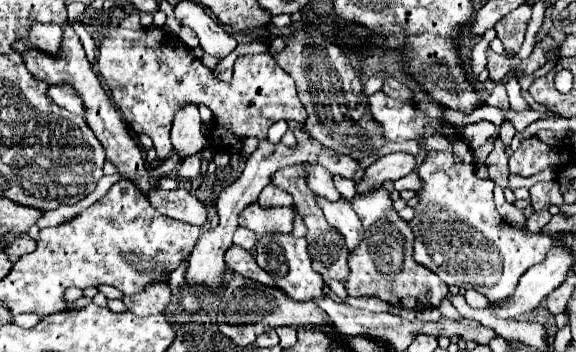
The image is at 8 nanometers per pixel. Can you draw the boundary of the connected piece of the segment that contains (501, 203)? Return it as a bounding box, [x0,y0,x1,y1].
[493,185,526,228]

